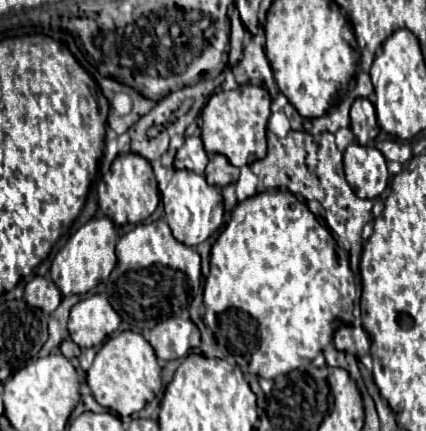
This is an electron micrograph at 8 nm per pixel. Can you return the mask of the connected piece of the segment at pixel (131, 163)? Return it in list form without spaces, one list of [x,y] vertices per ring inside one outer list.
[[[126,153],[118,155],[110,167],[110,171],[102,177],[100,183],[100,195],[98,195],[98,205],[106,217],[110,217],[116,225],[124,223],[140,223],[146,217],[154,213],[154,209],[160,203],[160,193],[158,193],[158,183],[152,171],[152,165],[148,159],[142,155]]]

